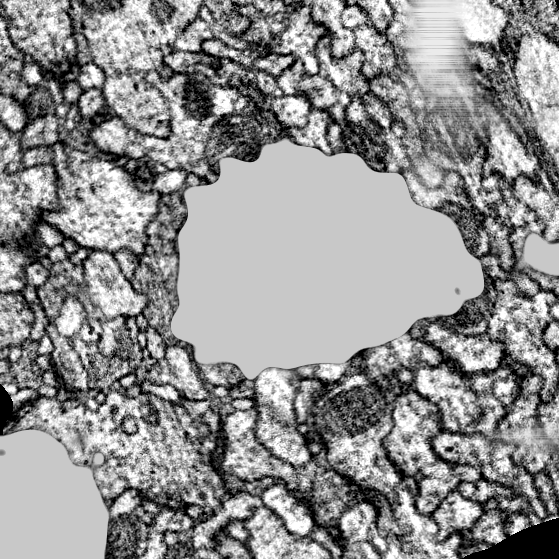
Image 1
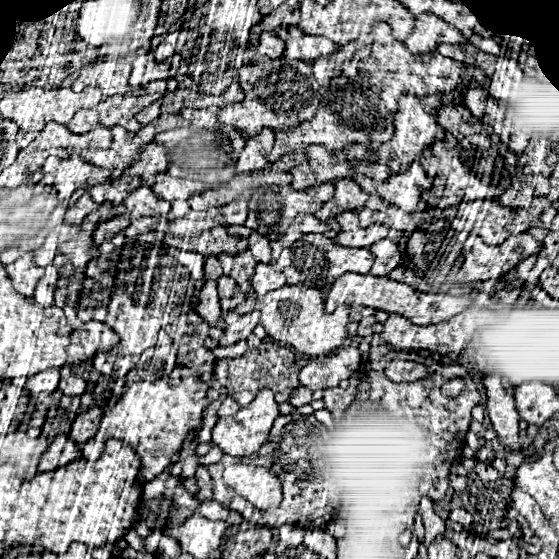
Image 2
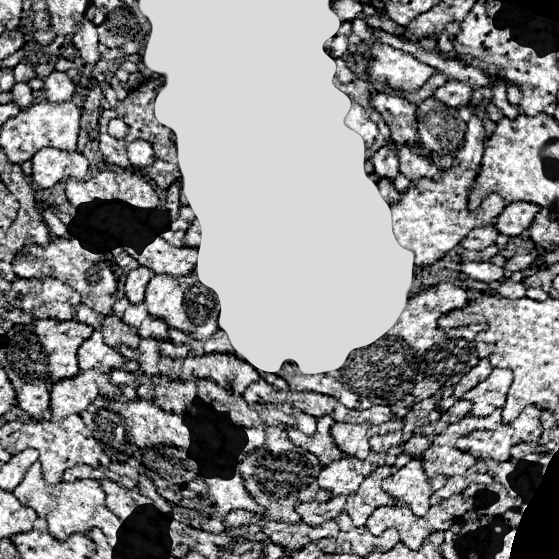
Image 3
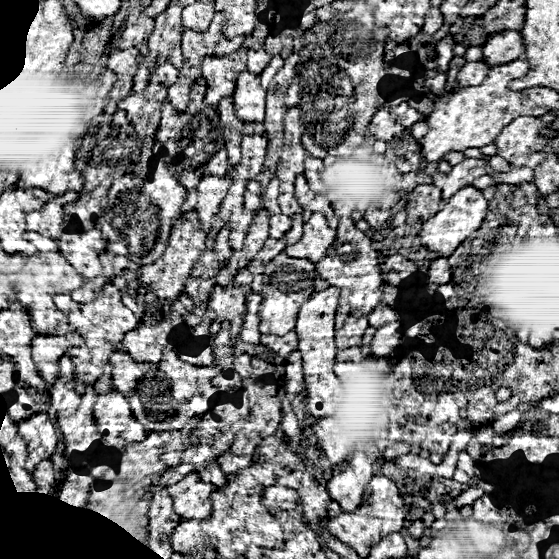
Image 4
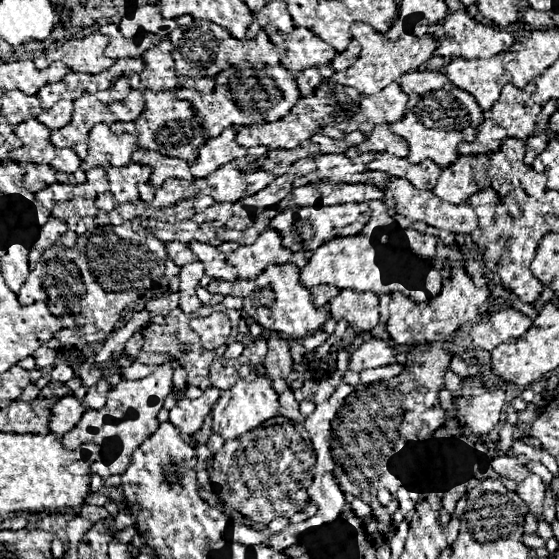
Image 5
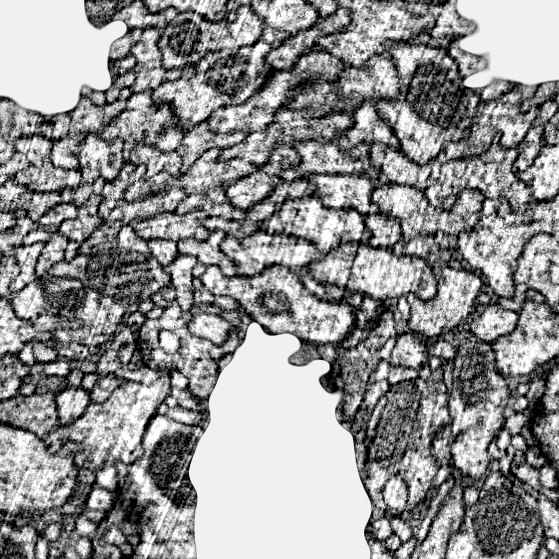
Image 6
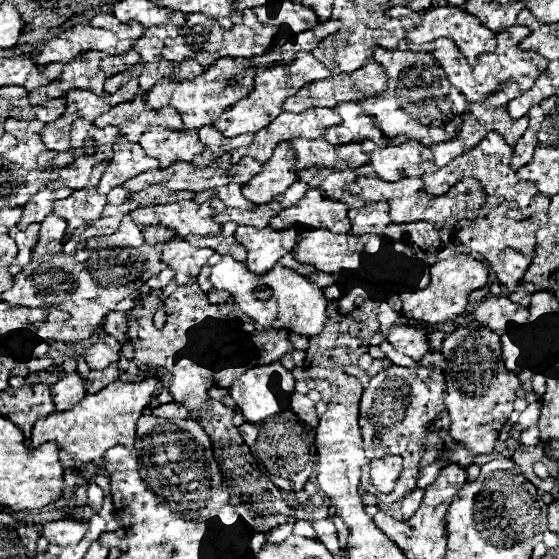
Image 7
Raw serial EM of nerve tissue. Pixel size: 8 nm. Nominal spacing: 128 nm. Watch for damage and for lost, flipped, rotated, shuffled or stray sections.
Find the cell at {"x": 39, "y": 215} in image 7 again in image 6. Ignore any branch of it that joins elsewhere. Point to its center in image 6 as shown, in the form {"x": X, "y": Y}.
{"x": 49, "y": 224}

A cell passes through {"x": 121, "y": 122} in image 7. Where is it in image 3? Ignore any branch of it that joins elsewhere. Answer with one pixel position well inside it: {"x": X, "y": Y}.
{"x": 280, "y": 478}

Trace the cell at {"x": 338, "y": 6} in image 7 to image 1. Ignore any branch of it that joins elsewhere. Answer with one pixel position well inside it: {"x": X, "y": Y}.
{"x": 519, "y": 320}

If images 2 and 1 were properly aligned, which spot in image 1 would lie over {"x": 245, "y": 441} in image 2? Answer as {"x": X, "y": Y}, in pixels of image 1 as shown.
{"x": 105, "y": 287}

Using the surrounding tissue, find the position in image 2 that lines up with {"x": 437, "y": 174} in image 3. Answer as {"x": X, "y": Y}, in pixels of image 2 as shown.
{"x": 148, "y": 463}

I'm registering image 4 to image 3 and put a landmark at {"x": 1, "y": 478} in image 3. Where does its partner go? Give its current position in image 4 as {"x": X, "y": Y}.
{"x": 51, "y": 360}

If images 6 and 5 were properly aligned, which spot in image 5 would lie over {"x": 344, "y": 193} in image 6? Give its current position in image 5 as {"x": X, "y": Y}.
{"x": 340, "y": 185}

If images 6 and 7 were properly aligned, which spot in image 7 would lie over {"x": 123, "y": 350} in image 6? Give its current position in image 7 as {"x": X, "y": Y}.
{"x": 118, "y": 347}

